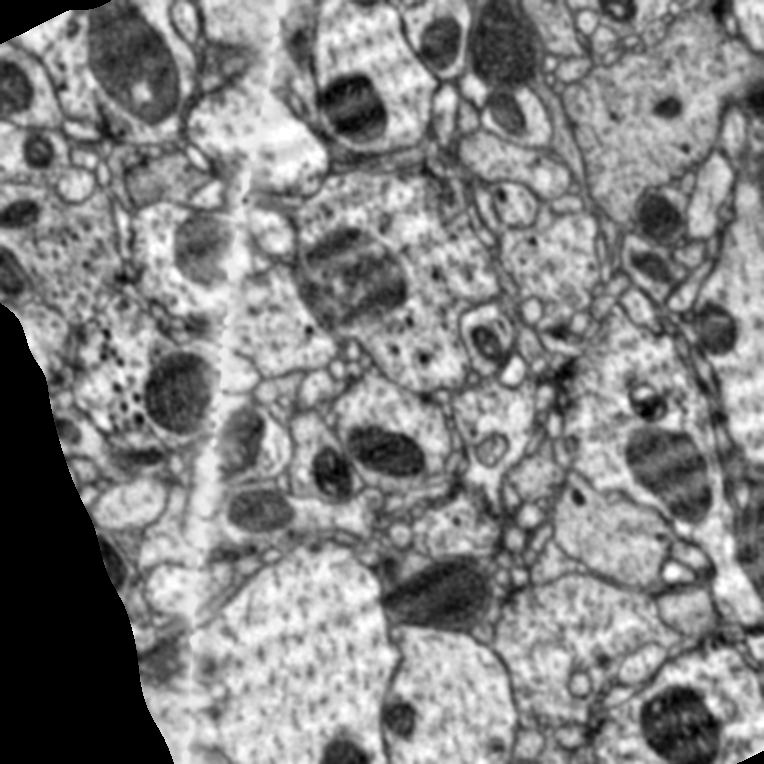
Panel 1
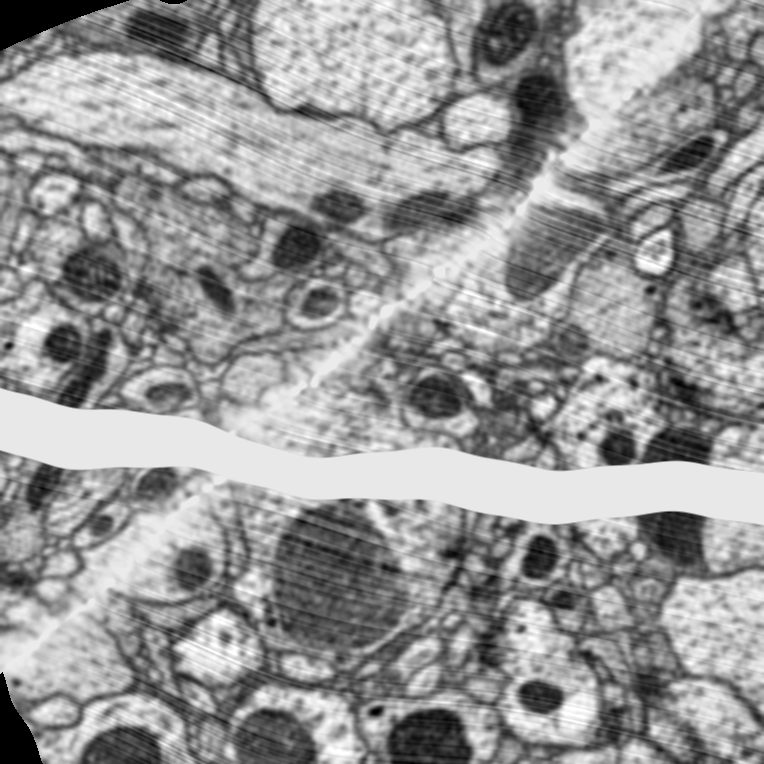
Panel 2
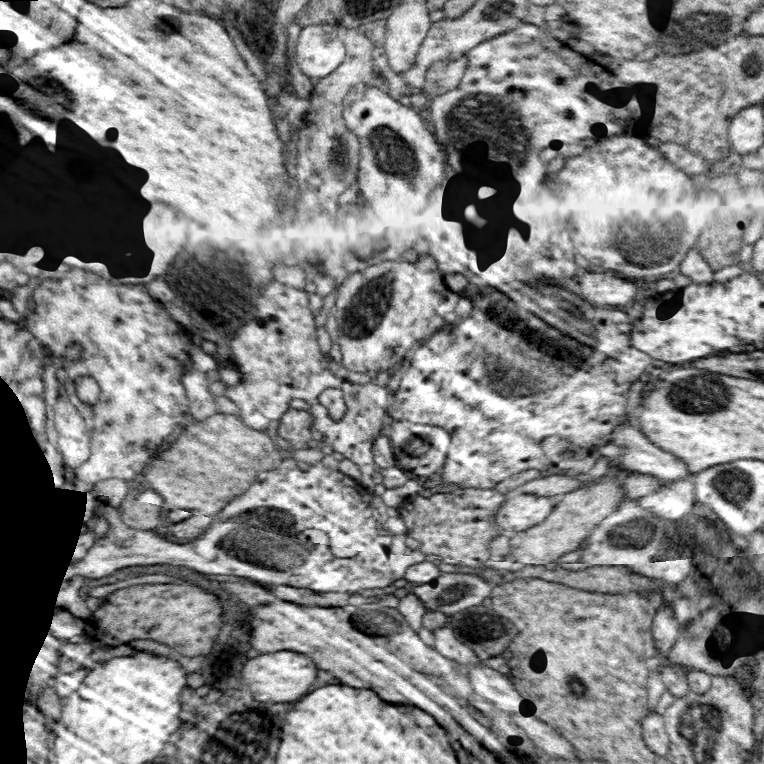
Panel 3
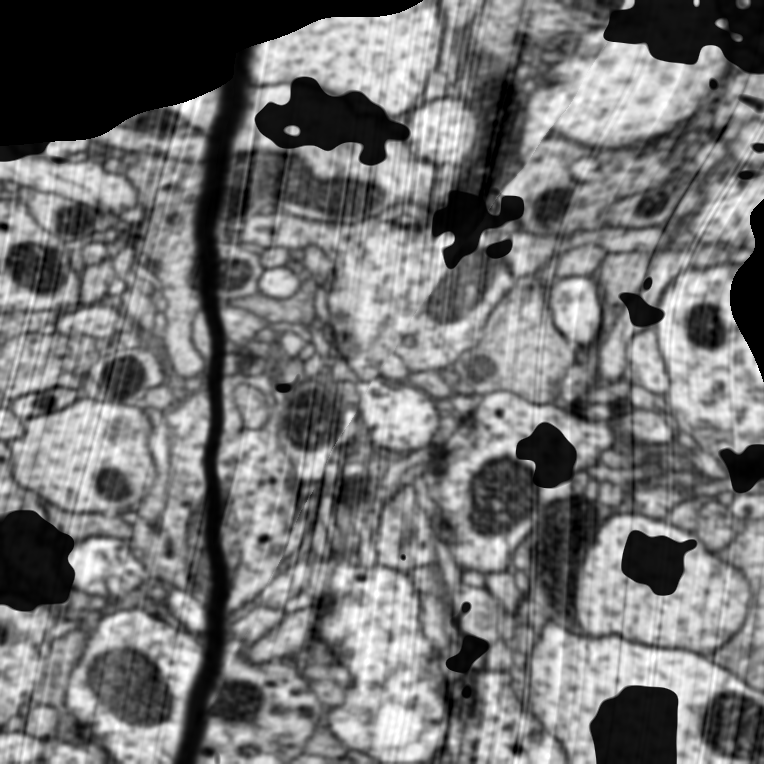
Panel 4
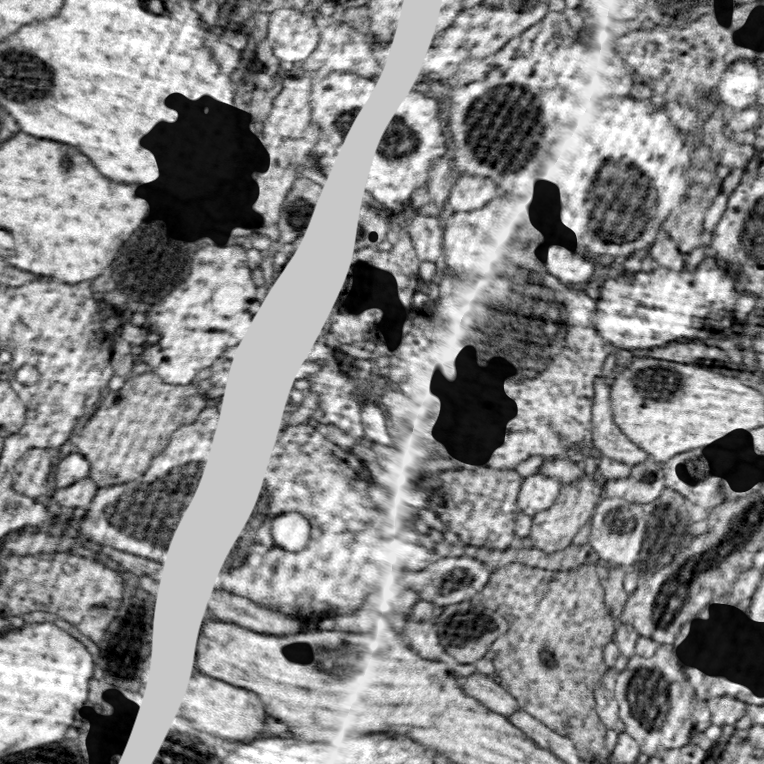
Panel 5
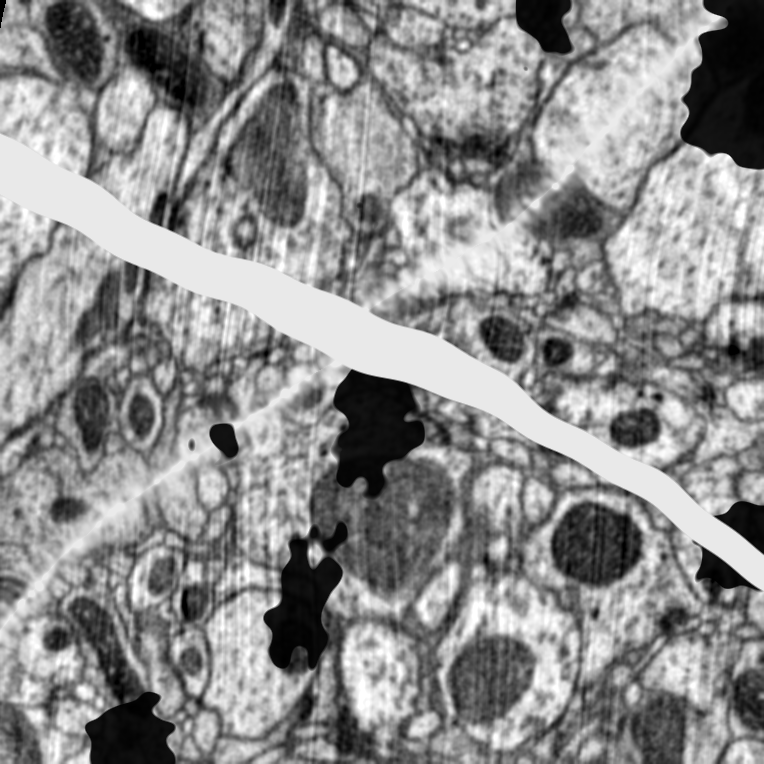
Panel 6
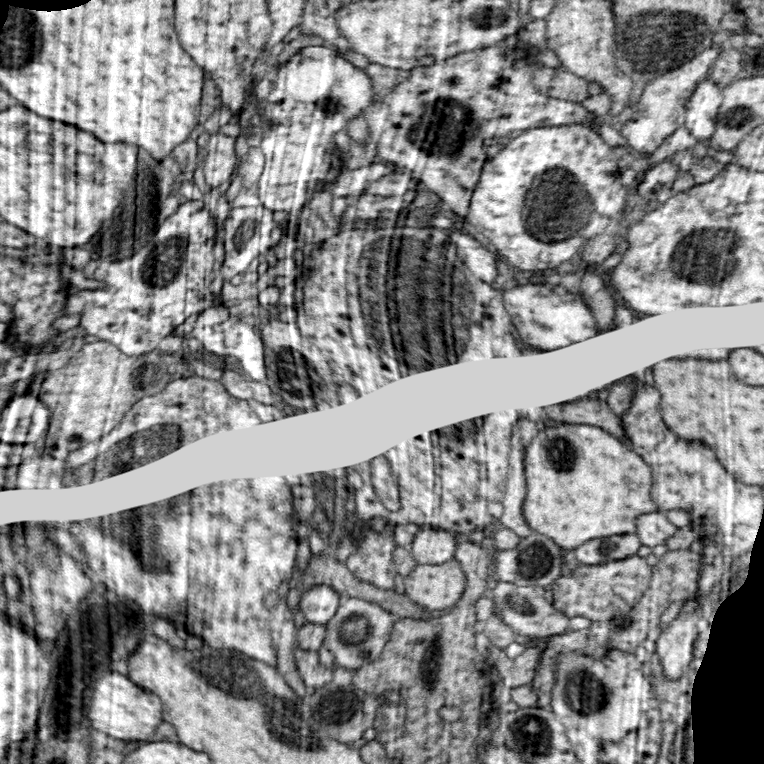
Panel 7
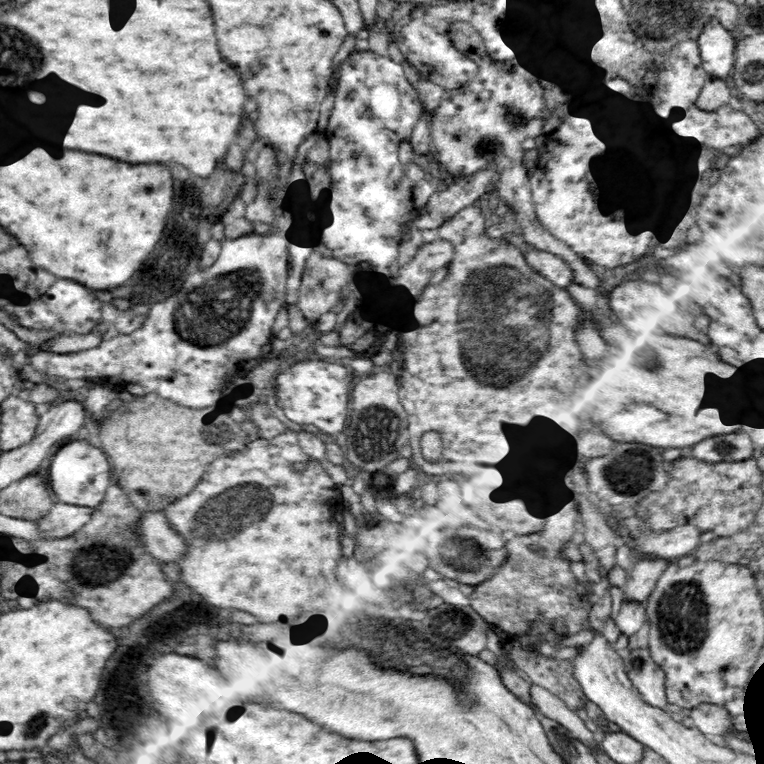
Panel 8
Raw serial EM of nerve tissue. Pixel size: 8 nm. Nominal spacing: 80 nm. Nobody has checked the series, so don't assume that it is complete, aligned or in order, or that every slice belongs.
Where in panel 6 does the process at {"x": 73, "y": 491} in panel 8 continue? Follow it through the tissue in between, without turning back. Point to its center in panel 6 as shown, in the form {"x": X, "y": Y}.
{"x": 341, "y": 70}

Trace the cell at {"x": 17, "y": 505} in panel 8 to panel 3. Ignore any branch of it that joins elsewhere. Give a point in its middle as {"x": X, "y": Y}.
{"x": 139, "y": 509}

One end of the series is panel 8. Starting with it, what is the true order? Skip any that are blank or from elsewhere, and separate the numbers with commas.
8, 4, 7, 2, 6, 5, 3, 1

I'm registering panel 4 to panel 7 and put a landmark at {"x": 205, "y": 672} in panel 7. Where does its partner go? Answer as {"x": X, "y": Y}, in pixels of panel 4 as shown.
{"x": 378, "y": 196}

